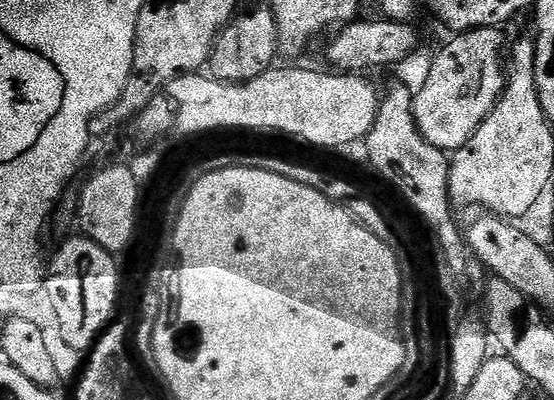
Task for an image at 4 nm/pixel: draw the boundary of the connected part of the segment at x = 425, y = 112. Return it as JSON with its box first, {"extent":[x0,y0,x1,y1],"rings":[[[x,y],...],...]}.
{"extent":[413,28,507,151],"rings":[[[496,28],[471,29],[467,33],[456,34],[437,53],[425,82],[413,93],[413,114],[417,129],[437,149],[442,151],[456,151],[471,139],[471,135],[487,119],[487,115],[497,106],[501,92],[505,89],[507,69],[503,64],[503,49],[501,53],[501,37]]]}

